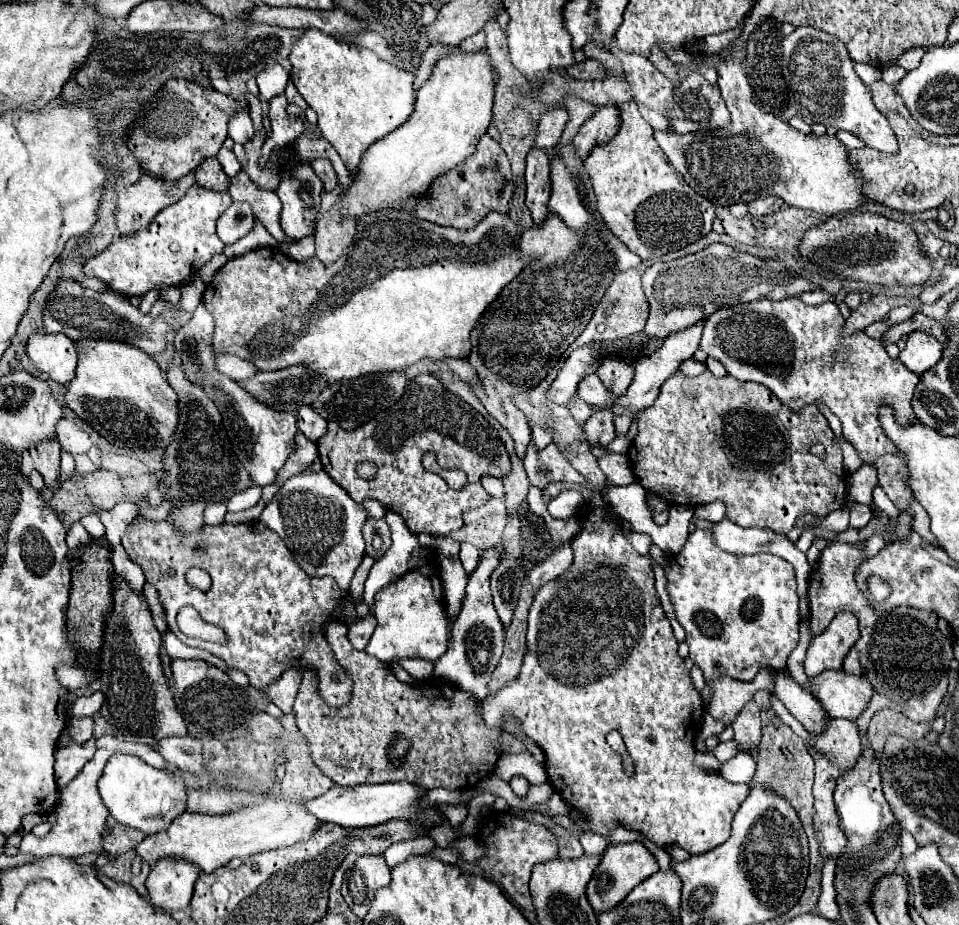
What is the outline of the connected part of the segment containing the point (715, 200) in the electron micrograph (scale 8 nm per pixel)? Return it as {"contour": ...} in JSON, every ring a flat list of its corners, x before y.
{"contour":[[726,58,718,66,718,86,722,90,722,98,732,114,732,124,726,128,718,128,712,132,692,132,692,134,674,134,672,130,654,132,658,146,668,156,670,164,678,170,678,174,704,198,708,198,714,206,730,206,736,202,752,202,760,196,778,196,788,206,808,208,820,214,836,216,840,212,852,212,866,204,866,196,862,194,864,178,858,168,852,168,848,148,836,136,814,136,802,134,794,130,788,122,768,112,762,112,752,102,752,90,744,76,744,70,738,60]]}

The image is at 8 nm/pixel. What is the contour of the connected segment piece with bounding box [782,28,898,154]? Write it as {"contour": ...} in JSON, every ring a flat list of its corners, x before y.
{"contour":[[796,28,782,40,782,50,782,74,790,90,790,104,808,124,848,130,864,140,868,148,880,152,894,154,898,150,894,130,890,128,886,116,876,110,870,90,854,72,852,58,840,40,816,28]]}

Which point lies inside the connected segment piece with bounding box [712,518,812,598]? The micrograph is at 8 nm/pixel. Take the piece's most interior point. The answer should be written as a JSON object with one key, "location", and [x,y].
{"location":[732,538]}

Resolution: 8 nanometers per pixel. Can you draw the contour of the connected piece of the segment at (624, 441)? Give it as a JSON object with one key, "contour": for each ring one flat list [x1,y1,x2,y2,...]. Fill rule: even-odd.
{"contour":[[618,436,618,438,614,438,614,442,610,442,610,444,598,444,598,448,602,448,602,450,608,450,608,452,618,452,618,454,626,454,628,452,628,438,626,436]]}

